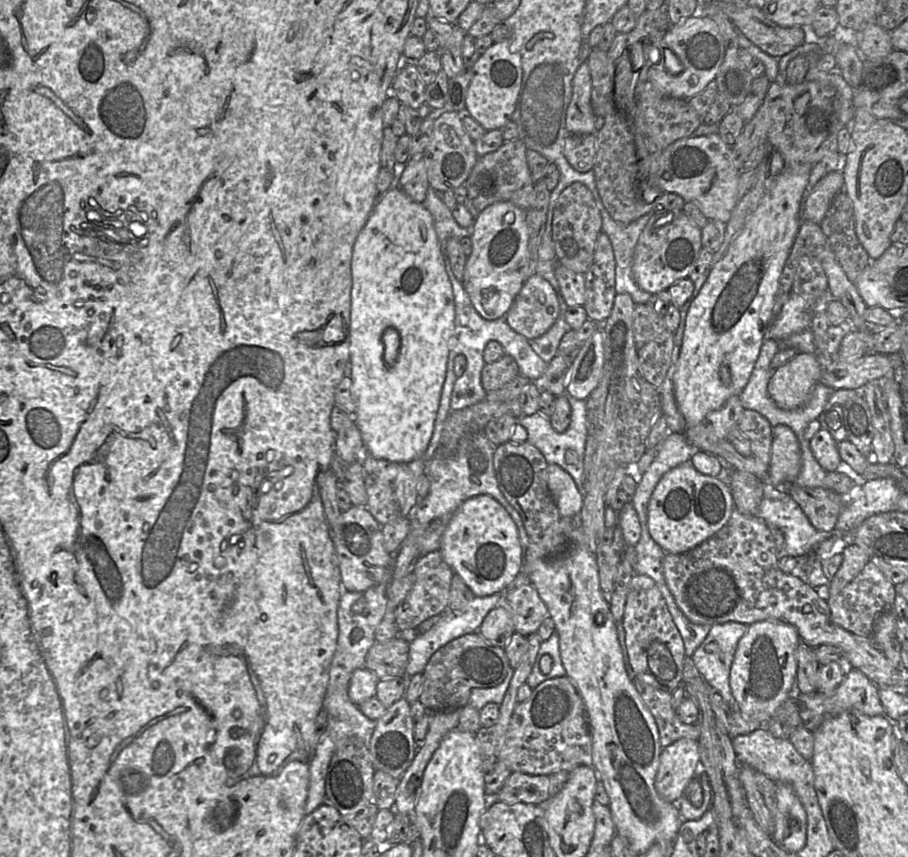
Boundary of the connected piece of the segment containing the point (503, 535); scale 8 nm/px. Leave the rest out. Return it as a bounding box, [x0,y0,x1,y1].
[439,494,523,597]

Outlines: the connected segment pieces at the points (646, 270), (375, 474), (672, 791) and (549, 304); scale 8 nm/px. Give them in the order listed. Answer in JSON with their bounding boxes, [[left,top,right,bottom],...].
[[632,211,701,294],[362,452,426,525],[654,738,700,803],[505,273,559,340]]

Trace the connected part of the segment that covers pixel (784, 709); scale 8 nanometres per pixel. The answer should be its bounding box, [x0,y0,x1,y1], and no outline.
[760,668,884,739]

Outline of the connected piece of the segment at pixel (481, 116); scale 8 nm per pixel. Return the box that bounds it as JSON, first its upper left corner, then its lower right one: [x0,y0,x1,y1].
[466,39,522,131]

